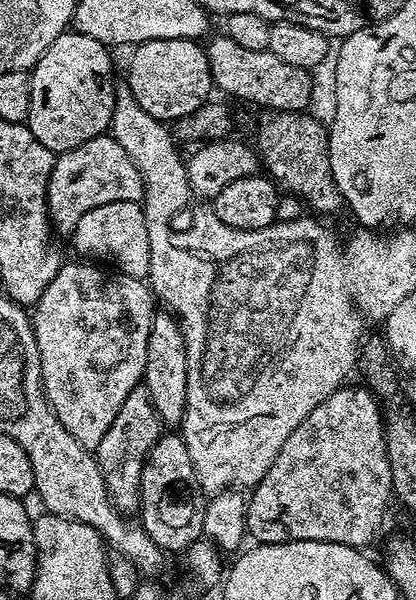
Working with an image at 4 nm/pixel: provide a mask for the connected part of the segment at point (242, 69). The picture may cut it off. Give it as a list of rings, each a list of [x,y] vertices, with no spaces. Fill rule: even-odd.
[[[226,33],[213,35],[206,40],[205,50],[211,70],[211,82],[218,90],[220,87],[225,94],[232,95],[235,99],[256,103],[256,108],[269,111],[306,112],[310,108],[307,106],[311,103],[312,72],[308,68],[289,65],[268,50],[245,49]]]

